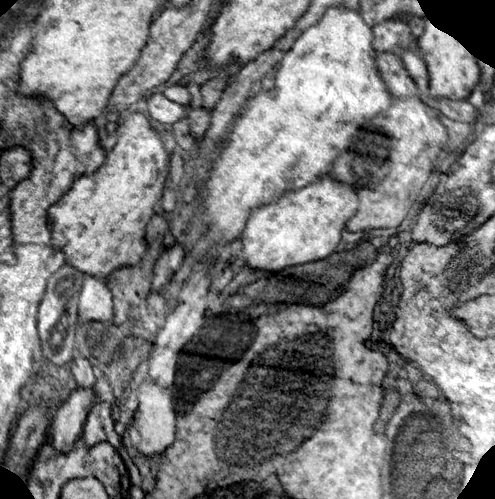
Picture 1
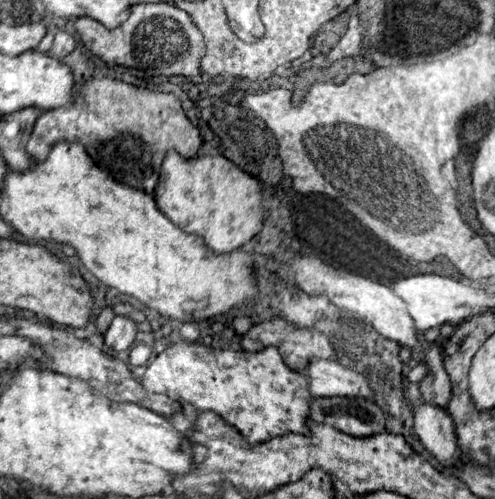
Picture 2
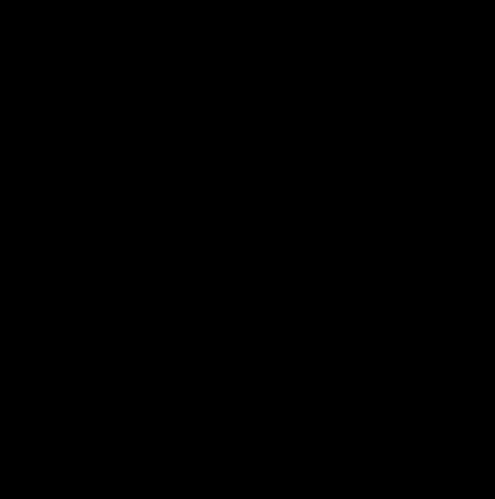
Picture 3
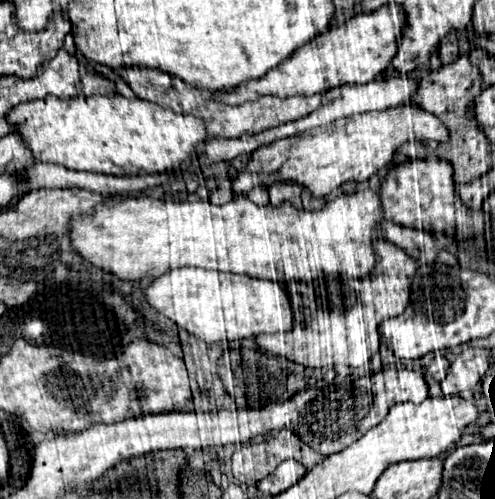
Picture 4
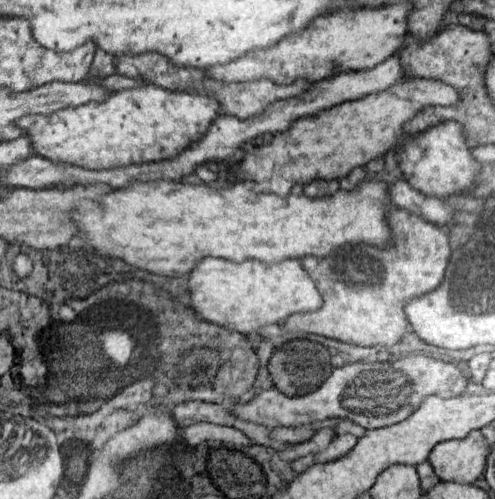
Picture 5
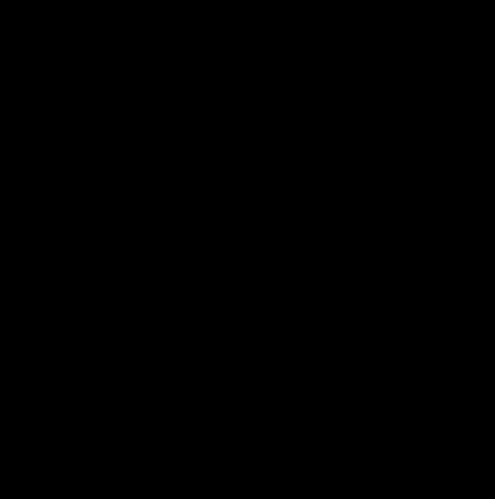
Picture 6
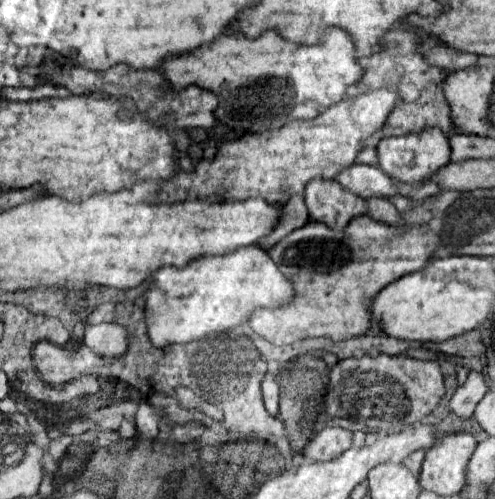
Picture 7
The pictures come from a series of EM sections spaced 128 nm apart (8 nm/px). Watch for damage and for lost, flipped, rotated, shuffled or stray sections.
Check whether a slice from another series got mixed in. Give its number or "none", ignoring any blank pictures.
none

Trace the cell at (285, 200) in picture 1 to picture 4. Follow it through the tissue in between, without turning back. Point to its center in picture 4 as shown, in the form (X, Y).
(215, 305)

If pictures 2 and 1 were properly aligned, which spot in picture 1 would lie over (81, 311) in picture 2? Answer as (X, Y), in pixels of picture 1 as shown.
(203, 82)

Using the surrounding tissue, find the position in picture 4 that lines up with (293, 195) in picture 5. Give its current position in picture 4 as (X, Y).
(264, 220)

